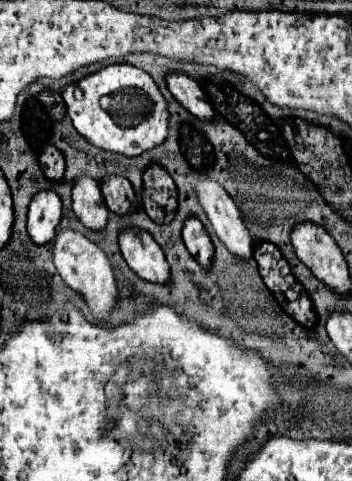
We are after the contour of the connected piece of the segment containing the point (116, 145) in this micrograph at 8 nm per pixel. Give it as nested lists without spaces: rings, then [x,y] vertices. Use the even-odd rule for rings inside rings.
[[[126,63],[108,65],[108,67],[100,69],[98,73],[84,77],[76,87],[68,85],[64,89],[62,97],[66,101],[68,117],[72,119],[76,131],[88,143],[92,143],[94,147],[98,147],[102,151],[120,153],[126,157],[138,157],[138,155],[162,145],[162,141],[166,141],[166,137],[168,137],[168,121],[170,121],[168,103],[162,97],[154,79],[138,67],[132,67]],[[76,89],[82,91],[82,99],[74,97]],[[126,91],[134,91],[134,95],[126,95]],[[114,93],[122,93],[126,97],[126,101],[120,101],[120,123],[100,105],[100,97],[114,95]]]

